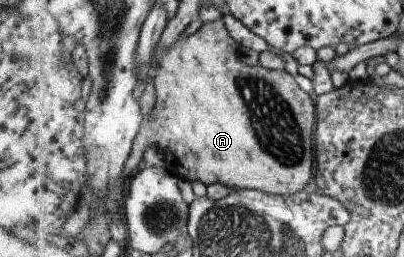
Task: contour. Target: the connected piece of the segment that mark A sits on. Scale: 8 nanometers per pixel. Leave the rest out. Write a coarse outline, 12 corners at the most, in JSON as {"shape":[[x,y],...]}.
{"shape":[[222,18],[157,55],[128,173],[296,194],[314,99]]}

